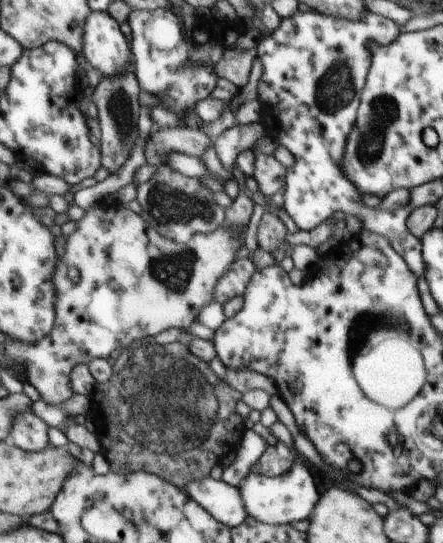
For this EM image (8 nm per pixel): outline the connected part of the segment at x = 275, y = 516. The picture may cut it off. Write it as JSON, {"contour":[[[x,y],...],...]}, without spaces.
{"contour":[[[279,421],[274,422],[268,428],[268,433],[292,452],[292,466],[284,474],[274,475],[273,477],[260,476],[249,472],[241,480],[244,484],[237,486],[246,512],[254,520],[269,525],[290,524],[290,522],[298,522],[298,520],[304,520],[304,518],[308,519],[313,514],[320,496],[314,485],[309,467],[298,458],[293,438],[284,424]]]}

